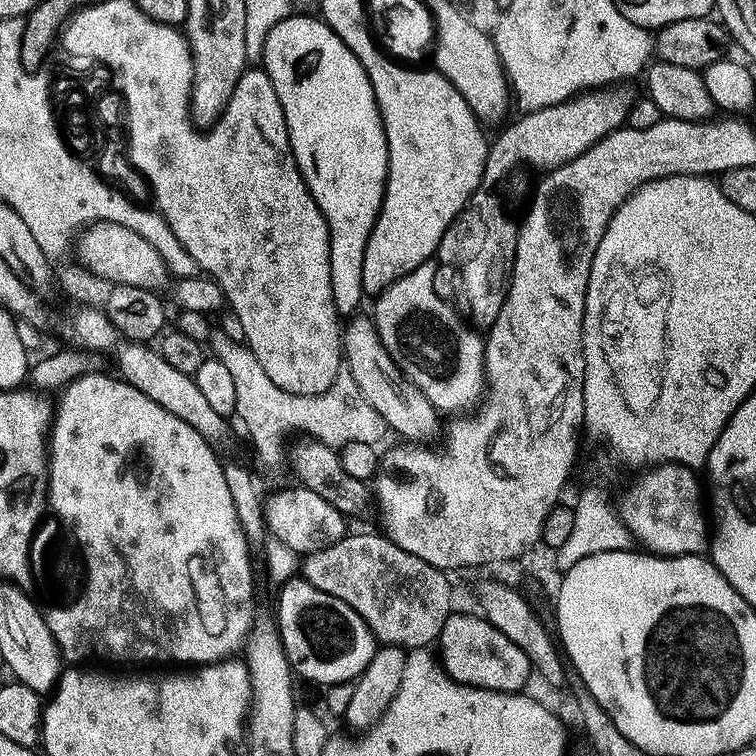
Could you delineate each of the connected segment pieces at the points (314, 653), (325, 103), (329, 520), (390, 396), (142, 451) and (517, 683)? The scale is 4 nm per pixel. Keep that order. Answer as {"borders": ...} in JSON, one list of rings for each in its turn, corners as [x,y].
{"borders":[[[[288,578],[280,585],[274,619],[293,673],[321,686],[355,681],[370,665],[378,641],[368,624],[346,602],[310,586],[303,578]]],[[[293,14],[278,22],[265,40],[262,67],[268,73],[284,111],[292,156],[308,193],[328,223],[330,286],[334,290],[336,311],[352,314],[359,309],[356,307],[360,299],[366,296],[362,286],[362,258],[384,201],[384,187],[388,181],[388,143],[374,98],[374,86],[370,86],[370,78],[362,62],[358,62],[350,46],[346,46],[346,42],[338,38],[323,19],[313,16]]],[[[299,486],[284,488],[272,497],[269,495],[264,504],[264,520],[267,531],[297,554],[317,552],[320,548],[334,546],[334,542],[346,535],[346,517],[334,510],[334,506],[326,502],[326,498],[314,494],[314,490],[306,490]]],[[[356,314],[342,330],[342,356],[346,361],[346,371],[352,375],[354,382],[358,382],[358,390],[366,397],[366,402],[382,414],[385,425],[392,428],[408,442],[428,442],[436,432],[436,417],[438,411],[426,396],[416,388],[402,382],[400,370],[385,350],[376,332],[375,322],[371,315]]],[[[103,371],[89,372],[86,376],[79,376],[76,380],[72,380],[64,385],[59,393],[60,401],[54,404],[54,419],[50,425],[50,435],[46,440],[46,484],[48,480],[48,496],[46,492],[46,504],[48,504],[53,513],[62,518],[73,520],[84,545],[87,545],[88,562],[91,567],[91,583],[88,585],[87,595],[81,600],[79,606],[75,607],[76,624],[69,626],[62,622],[58,622],[57,616],[52,616],[54,621],[50,630],[56,639],[57,646],[60,648],[60,654],[65,661],[70,660],[113,660],[116,664],[172,664],[176,666],[199,666],[202,664],[217,664],[219,660],[227,660],[235,657],[236,652],[245,647],[248,642],[248,634],[252,630],[252,622],[254,619],[254,611],[252,612],[252,556],[250,545],[248,542],[248,533],[245,532],[243,524],[240,523],[240,516],[235,513],[233,499],[230,498],[229,487],[226,486],[226,479],[223,478],[224,464],[219,461],[211,444],[202,438],[202,434],[198,434],[198,430],[194,430],[194,426],[190,426],[182,418],[178,418],[174,414],[170,414],[170,410],[166,410],[162,406],[158,406],[158,402],[154,402],[150,398],[146,398],[146,394],[142,394],[142,390],[138,390],[133,384],[127,384],[122,378],[115,375],[104,376]]],[[[454,612],[443,624],[438,654],[447,675],[460,684],[494,689],[496,692],[517,692],[525,689],[523,687],[529,676],[532,676],[529,658],[484,617],[476,616]]]]}

